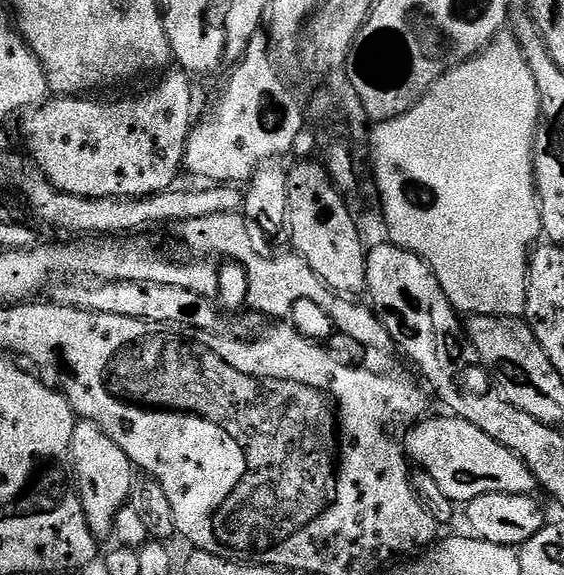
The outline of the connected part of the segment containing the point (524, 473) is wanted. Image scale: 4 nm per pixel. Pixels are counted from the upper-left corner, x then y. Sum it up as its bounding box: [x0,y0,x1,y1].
[407,417,538,504]

